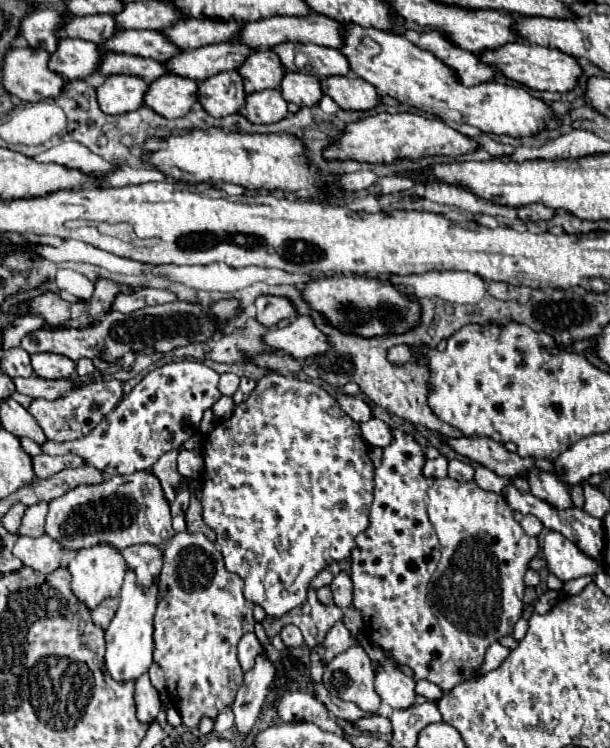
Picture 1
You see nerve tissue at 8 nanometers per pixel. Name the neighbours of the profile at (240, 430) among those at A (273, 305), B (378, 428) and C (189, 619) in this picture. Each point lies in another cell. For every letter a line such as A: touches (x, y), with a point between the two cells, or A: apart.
A: apart
B: touches (362, 436)
C: touches (233, 573)

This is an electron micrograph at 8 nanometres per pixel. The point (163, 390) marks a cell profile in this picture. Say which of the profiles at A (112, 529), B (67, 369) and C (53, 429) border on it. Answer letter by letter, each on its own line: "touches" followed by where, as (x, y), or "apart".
A: touches (125, 474)
B: apart
C: touches (90, 431)

